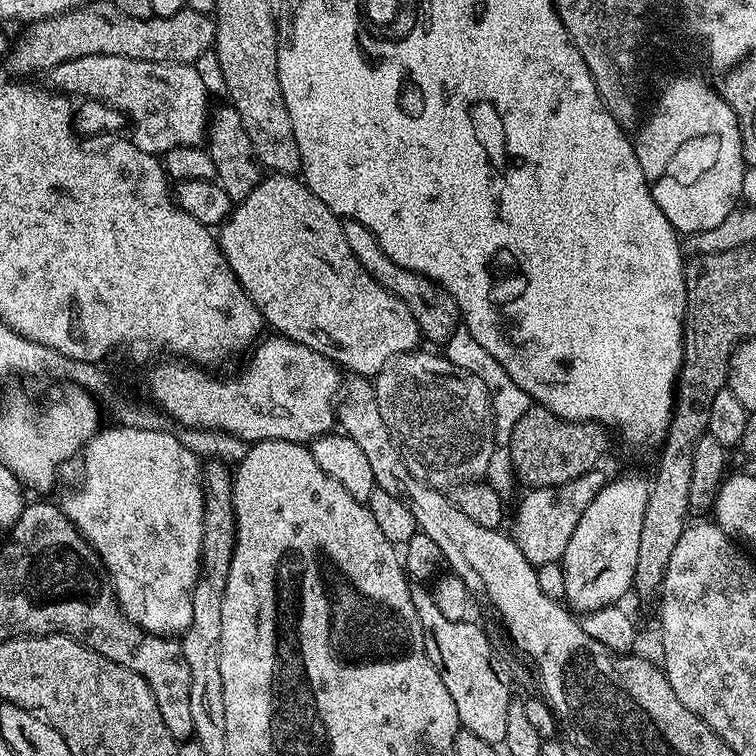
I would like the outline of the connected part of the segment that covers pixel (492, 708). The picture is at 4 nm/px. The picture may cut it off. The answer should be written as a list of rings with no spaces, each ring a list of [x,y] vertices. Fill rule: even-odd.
[[[410,583],[410,598],[418,610],[418,622],[422,622],[426,654],[434,670],[438,670],[438,678],[442,678],[446,690],[450,690],[450,698],[454,698],[461,729],[478,734],[482,742],[503,745],[514,696],[512,680],[503,662],[496,657],[495,646],[478,625],[471,624],[471,619],[451,621],[446,618],[423,583]]]

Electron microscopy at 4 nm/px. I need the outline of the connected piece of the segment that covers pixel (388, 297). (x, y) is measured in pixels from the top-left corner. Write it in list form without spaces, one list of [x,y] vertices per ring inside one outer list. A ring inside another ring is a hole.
[[[292,174],[265,175],[260,184],[256,185],[250,194],[246,194],[244,200],[239,201],[233,207],[227,220],[219,225],[218,239],[220,249],[230,266],[230,270],[236,275],[242,290],[246,290],[246,294],[254,302],[254,306],[258,306],[258,310],[264,315],[265,325],[269,329],[272,328],[273,333],[286,336],[299,344],[310,346],[310,350],[318,350],[318,354],[330,358],[345,373],[374,378],[382,369],[388,367],[397,356],[401,356],[404,352],[413,351],[419,345],[416,343],[421,343],[420,327],[418,322],[414,322],[414,314],[410,314],[410,310],[398,297],[387,292],[358,262],[358,258],[354,258],[354,250],[350,250],[350,246],[346,246],[346,234],[341,217],[334,215],[330,206],[326,206],[326,202],[322,202],[322,198],[318,198],[311,192],[303,179]]]

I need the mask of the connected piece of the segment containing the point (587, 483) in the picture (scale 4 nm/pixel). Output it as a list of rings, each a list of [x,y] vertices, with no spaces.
[[[593,470],[558,486],[525,491],[524,498],[516,508],[516,521],[510,527],[510,535],[518,550],[522,550],[528,561],[537,566],[563,561],[566,545],[574,535],[582,514],[586,514],[586,506],[594,502],[598,490],[602,490],[605,483],[606,476],[600,470]]]

